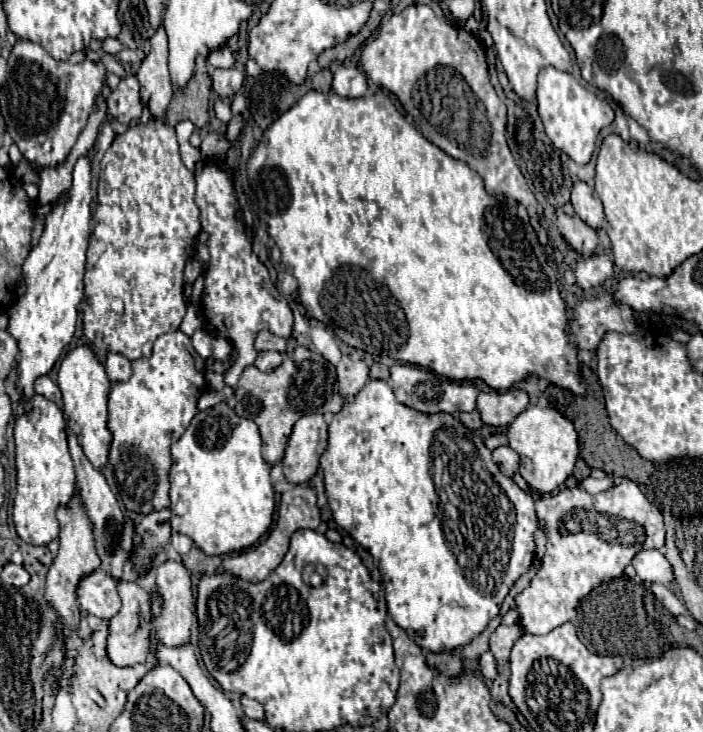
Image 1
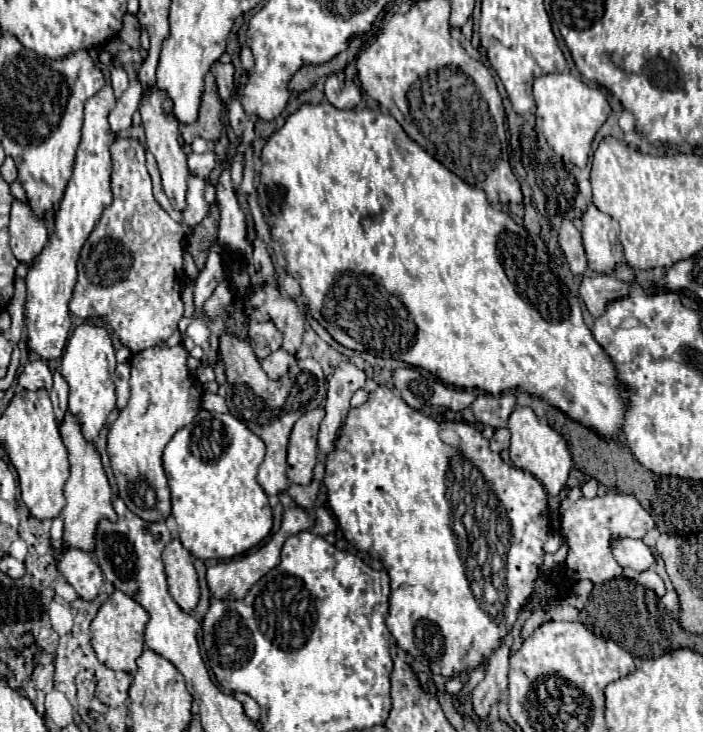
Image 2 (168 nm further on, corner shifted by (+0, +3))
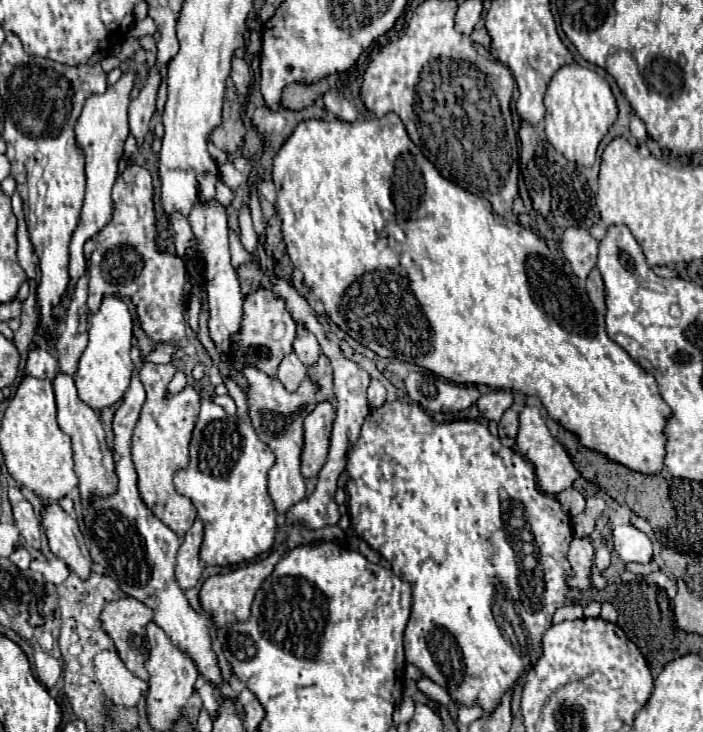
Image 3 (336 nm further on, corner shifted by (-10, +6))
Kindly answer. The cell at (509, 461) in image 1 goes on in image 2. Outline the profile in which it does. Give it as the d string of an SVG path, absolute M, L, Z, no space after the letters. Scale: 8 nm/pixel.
M507 427L495 429L495 433L493 433L491 441L489 441L489 443L491 443L491 449L493 449L495 453L507 449L507 447L509 447L509 439L511 439L511 435L509 435L509 429L507 429Z

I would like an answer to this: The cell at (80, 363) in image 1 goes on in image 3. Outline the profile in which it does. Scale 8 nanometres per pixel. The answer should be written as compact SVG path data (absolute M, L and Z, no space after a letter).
M105 296L101 308L91 316L89 326L89 344L79 360L79 370L73 380L79 392L79 398L91 406L95 412L101 412L107 406L119 402L129 386L133 360L131 360L131 338L133 338L133 318L127 304L119 296Z

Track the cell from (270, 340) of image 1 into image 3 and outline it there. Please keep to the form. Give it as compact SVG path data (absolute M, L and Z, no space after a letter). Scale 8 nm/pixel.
M261 288L243 300L243 322L237 334L237 358L241 364L253 364L269 376L277 376L277 366L285 354L289 354L295 340L295 320L285 308L281 298L275 298L269 290Z

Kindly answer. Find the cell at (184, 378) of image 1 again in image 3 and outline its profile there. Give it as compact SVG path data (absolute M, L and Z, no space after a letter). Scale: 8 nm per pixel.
M143 364L139 376L147 392L147 400L143 404L139 422L133 430L131 438L131 456L133 464L139 476L139 494L147 508L163 522L167 524L175 534L183 538L183 534L191 528L195 522L195 506L185 498L179 496L173 486L173 474L179 468L185 468L189 464L189 440L193 426L199 416L199 400L201 396L193 386L185 386L177 394L169 394L169 382L175 376L177 366L175 364Z

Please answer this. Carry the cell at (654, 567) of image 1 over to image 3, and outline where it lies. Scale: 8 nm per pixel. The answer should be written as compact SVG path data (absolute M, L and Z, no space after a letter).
M623 524L613 528L613 548L623 562L649 564L653 558L651 540L647 534L637 530L633 524Z

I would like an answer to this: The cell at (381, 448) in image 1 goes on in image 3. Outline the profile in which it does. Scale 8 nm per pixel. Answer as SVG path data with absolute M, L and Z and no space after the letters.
M385 400L383 406L371 408L365 424L361 428L359 440L349 452L347 466L345 466L349 480L347 480L347 494L349 494L349 516L355 532L373 548L377 550L387 562L391 562L395 574L411 584L411 616L405 628L405 658L407 662L415 664L427 678L443 686L457 704L479 704L483 706L485 714L489 714L497 704L499 698L511 690L519 678L519 674L531 666L541 652L541 636L551 626L553 612L565 604L565 594L569 586L565 584L565 574L569 572L567 562L567 548L573 540L571 520L563 514L561 504L557 498L545 494L535 480L533 466L513 452L505 448L497 436L489 432L489 428L477 420L457 420L457 422L433 422L425 410L415 402L401 402L401 400Z

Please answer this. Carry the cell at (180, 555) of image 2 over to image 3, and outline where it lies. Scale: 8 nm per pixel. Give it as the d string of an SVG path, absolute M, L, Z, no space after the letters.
M195 520L191 530L185 534L183 544L177 552L177 562L175 562L175 580L181 590L193 588L203 572L201 560L199 560L199 548L203 540L203 524L201 520Z

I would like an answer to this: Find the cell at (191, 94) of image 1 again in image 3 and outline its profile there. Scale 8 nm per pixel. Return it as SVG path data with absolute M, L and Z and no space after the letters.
M229 80L227 90L225 90L225 100L223 100L223 124L217 126L209 134L209 140L217 148L225 150L227 154L237 152L241 142L243 142L245 128L243 128L243 122L241 122L241 114L243 114L243 108L241 108L239 98L235 94L235 86Z

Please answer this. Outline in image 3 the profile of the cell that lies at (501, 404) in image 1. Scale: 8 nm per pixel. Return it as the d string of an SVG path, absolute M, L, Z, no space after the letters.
M495 390L477 400L477 408L483 418L499 422L503 412L513 406L513 394L509 390Z

